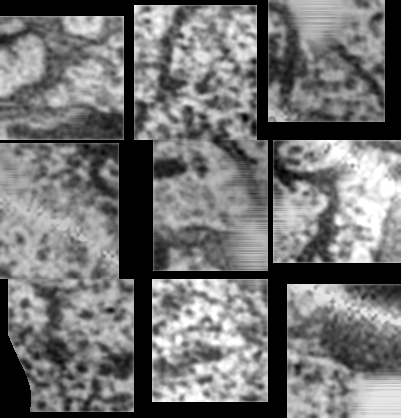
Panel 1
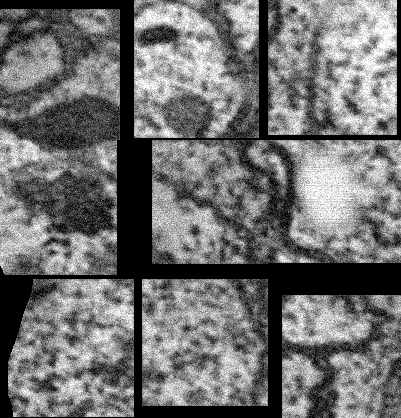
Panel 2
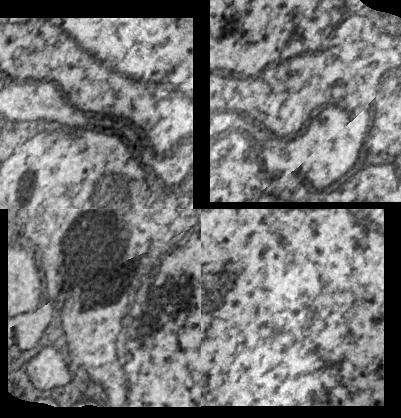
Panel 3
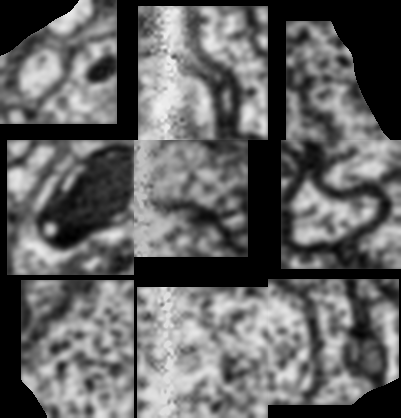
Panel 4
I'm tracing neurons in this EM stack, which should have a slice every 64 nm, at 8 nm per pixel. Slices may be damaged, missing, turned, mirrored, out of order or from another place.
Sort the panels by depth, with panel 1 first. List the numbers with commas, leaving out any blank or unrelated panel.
1, 2, 3, 4

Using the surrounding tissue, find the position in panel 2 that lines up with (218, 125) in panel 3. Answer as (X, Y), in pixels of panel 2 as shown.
(273, 173)

